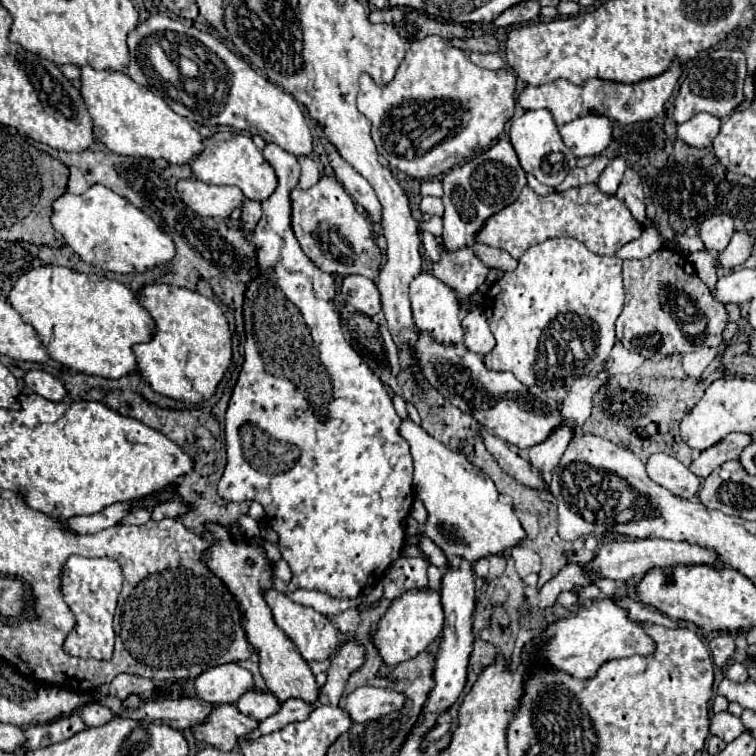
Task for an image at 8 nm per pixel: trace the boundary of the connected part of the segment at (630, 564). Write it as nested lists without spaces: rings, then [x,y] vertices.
[[[641,539],[641,541],[615,541],[603,545],[595,557],[587,563],[589,569],[601,573],[603,577],[615,579],[615,581],[627,581],[631,577],[643,577],[649,569],[661,567],[661,569],[671,569],[673,565],[713,565],[717,561],[717,555],[711,549],[691,545],[691,543],[673,543],[667,539]]]

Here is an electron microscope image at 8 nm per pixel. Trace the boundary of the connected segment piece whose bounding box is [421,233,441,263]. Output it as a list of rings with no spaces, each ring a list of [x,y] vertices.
[[[421,233],[421,239],[423,239],[423,245],[425,245],[425,251],[427,255],[431,257],[433,263],[437,263],[441,259],[441,253],[439,253],[439,247],[435,243],[435,237],[431,233]]]

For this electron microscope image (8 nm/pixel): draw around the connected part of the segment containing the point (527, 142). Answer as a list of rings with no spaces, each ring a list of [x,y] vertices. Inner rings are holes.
[[[547,109],[525,111],[521,117],[517,117],[511,123],[509,135],[511,135],[511,145],[519,157],[519,163],[525,169],[525,173],[535,175],[545,185],[557,187],[567,177],[567,173],[575,167],[575,157],[561,141],[561,135],[557,131],[553,115]]]

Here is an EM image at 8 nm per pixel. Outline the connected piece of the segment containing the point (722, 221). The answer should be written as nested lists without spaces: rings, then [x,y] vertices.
[[[729,215],[709,217],[699,225],[699,237],[711,253],[721,253],[733,237],[733,219]]]

